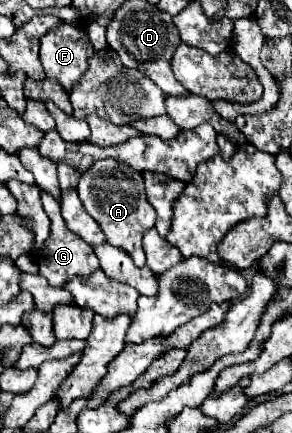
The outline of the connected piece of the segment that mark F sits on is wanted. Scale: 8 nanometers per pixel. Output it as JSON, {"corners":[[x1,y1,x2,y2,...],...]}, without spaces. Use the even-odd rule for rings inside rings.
{"corners":[[61,21,55,29,43,35,39,43,39,57,45,73,71,91,71,85,75,85,75,81,87,71,87,57,95,53,85,27]]}

